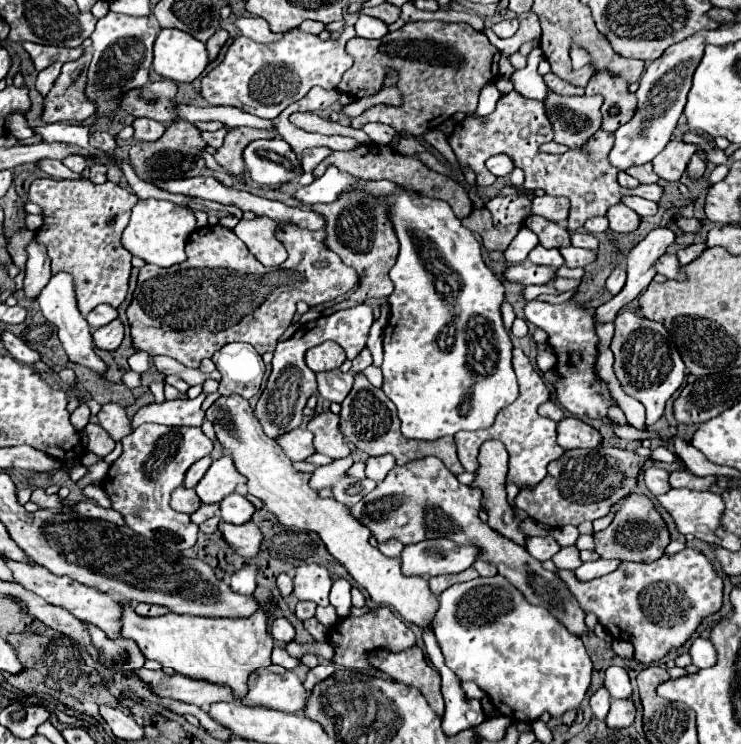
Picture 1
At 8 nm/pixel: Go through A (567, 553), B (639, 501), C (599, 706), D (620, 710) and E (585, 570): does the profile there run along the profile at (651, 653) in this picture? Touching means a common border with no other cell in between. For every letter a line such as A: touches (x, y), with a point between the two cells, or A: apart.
A: touches (566, 568)
B: touches (642, 561)
C: apart
D: apart
E: touches (596, 577)

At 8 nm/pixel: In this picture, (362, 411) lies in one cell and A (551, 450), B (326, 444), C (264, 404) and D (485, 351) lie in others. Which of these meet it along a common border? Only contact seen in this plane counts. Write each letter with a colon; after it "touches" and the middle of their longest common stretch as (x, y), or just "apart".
A: touches (457, 453)
B: touches (342, 432)
C: apart
D: touches (399, 422)

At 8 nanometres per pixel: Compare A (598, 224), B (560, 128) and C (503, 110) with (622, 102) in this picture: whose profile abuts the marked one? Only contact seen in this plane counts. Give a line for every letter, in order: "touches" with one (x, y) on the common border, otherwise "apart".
A: apart
B: touches (600, 106)
C: touches (605, 130)

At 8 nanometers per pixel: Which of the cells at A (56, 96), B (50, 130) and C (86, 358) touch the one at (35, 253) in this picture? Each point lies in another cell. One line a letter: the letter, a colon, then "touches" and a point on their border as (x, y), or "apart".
A: apart
B: apart
C: touches (43, 287)

